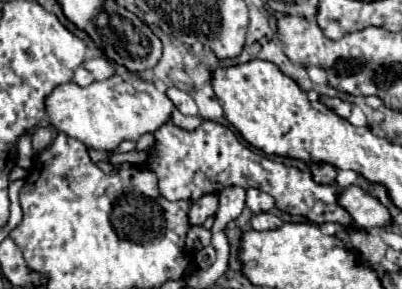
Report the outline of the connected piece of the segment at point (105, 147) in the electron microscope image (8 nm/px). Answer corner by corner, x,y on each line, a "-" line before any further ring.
118,75
88,87
64,83
46,99
46,113
58,131
100,151
114,151
122,141
138,141
144,133
158,131
158,127
172,121
172,111
174,103
152,83
136,79
124,81

